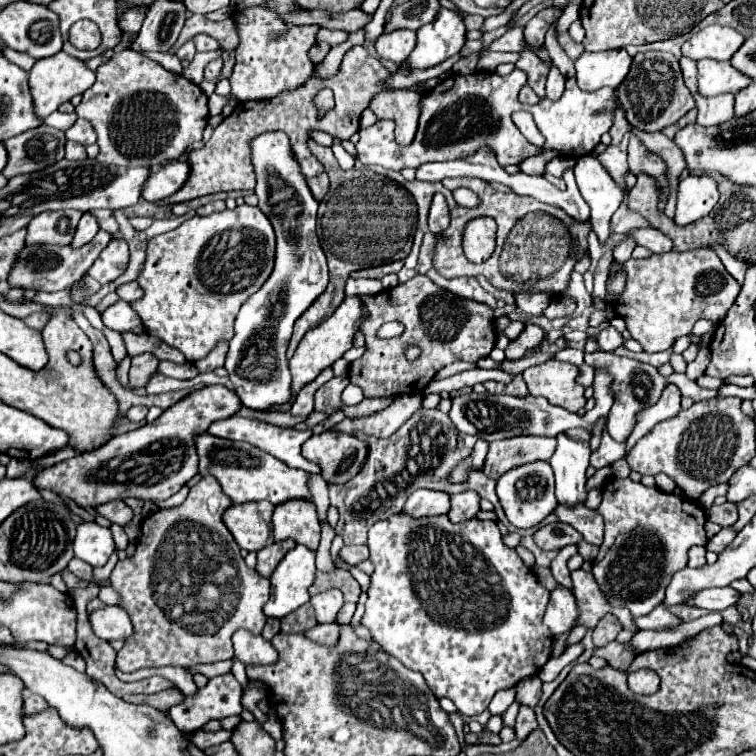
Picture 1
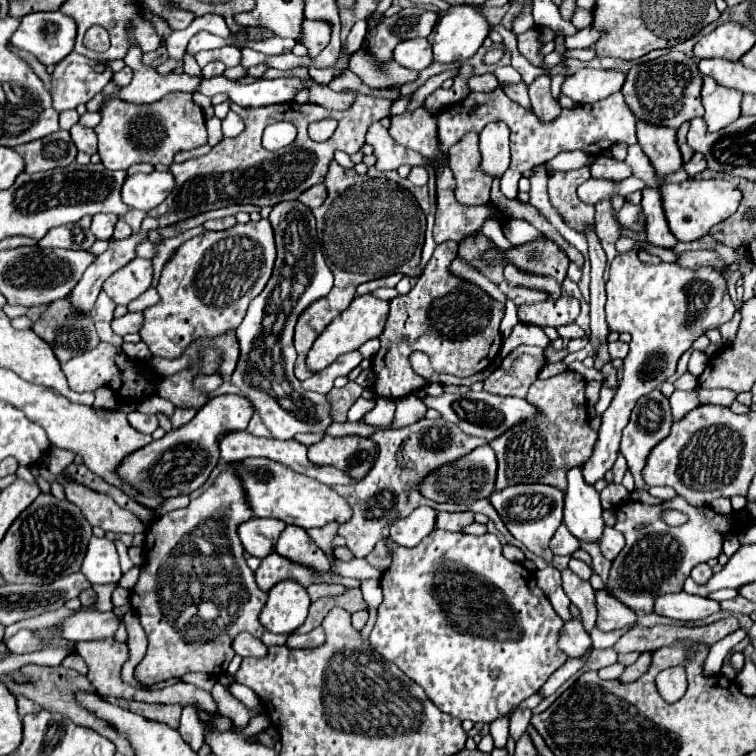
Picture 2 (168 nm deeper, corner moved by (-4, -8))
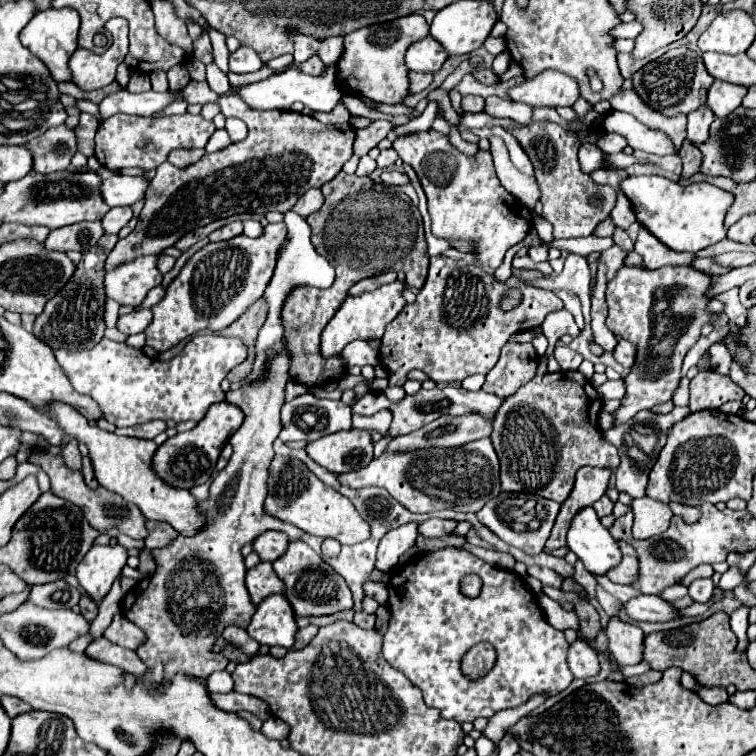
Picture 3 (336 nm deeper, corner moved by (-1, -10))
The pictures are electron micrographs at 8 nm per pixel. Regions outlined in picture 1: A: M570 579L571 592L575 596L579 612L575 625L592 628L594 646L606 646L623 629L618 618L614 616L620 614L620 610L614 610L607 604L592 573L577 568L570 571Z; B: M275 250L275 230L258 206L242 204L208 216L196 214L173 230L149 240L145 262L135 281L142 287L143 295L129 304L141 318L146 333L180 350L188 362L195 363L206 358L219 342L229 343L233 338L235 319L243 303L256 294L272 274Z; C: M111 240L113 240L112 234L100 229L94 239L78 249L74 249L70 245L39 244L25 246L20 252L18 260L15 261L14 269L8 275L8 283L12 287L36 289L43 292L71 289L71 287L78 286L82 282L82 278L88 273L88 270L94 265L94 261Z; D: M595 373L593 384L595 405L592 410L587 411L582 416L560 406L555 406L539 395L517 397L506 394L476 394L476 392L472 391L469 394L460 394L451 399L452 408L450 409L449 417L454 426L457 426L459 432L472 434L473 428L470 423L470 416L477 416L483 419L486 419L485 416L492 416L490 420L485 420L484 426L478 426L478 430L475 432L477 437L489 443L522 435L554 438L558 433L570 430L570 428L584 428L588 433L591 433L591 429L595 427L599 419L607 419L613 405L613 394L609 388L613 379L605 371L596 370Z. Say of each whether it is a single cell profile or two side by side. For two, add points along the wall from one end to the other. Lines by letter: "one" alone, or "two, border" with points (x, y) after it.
A: two, border (614, 613), (607, 613), (592, 628)
B: one
C: one
D: one

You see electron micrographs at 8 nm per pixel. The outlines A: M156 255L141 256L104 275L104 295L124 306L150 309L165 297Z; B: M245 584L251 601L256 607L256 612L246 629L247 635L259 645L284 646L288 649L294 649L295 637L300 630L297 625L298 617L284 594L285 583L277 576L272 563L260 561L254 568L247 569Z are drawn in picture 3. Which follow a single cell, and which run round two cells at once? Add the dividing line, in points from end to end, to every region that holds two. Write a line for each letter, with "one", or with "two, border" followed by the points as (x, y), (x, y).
A: two, border (160, 285), (152, 288), (135, 307)
B: two, border (283, 593), (271, 593), (255, 606)

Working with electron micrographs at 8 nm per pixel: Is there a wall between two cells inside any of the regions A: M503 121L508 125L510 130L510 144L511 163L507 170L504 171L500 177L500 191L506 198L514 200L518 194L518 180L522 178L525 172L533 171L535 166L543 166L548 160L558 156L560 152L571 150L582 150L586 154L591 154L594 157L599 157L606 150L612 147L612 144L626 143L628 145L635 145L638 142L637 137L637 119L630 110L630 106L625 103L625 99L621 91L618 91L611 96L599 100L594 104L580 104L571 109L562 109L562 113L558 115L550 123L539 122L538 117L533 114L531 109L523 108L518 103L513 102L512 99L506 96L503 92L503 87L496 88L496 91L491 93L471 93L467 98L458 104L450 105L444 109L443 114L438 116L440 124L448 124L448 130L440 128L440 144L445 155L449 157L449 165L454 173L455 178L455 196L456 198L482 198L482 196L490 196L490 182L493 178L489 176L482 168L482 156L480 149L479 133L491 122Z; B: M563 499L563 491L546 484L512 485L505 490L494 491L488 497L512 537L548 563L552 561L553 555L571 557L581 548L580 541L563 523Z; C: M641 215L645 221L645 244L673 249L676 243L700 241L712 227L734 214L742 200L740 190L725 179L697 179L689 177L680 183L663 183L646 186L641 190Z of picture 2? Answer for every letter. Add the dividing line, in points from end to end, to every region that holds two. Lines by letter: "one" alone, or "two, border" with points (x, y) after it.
A: two, border (478, 133), (466, 133), (449, 148), (448, 155)
B: two, border (563, 523), (555, 530), (548, 542), (549, 549), (553, 554)
C: two, border (659, 184), (658, 193), (664, 219), (669, 231), (678, 242)

